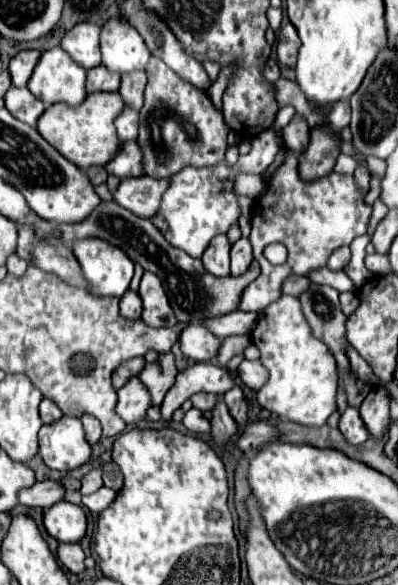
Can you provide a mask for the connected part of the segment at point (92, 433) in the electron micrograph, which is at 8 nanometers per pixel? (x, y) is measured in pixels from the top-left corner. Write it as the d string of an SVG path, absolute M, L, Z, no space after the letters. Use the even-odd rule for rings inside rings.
M88 414L88 418L82 418L82 424L84 424L84 430L86 430L86 438L90 440L90 444L96 444L102 436L102 428L100 428L100 422Z

